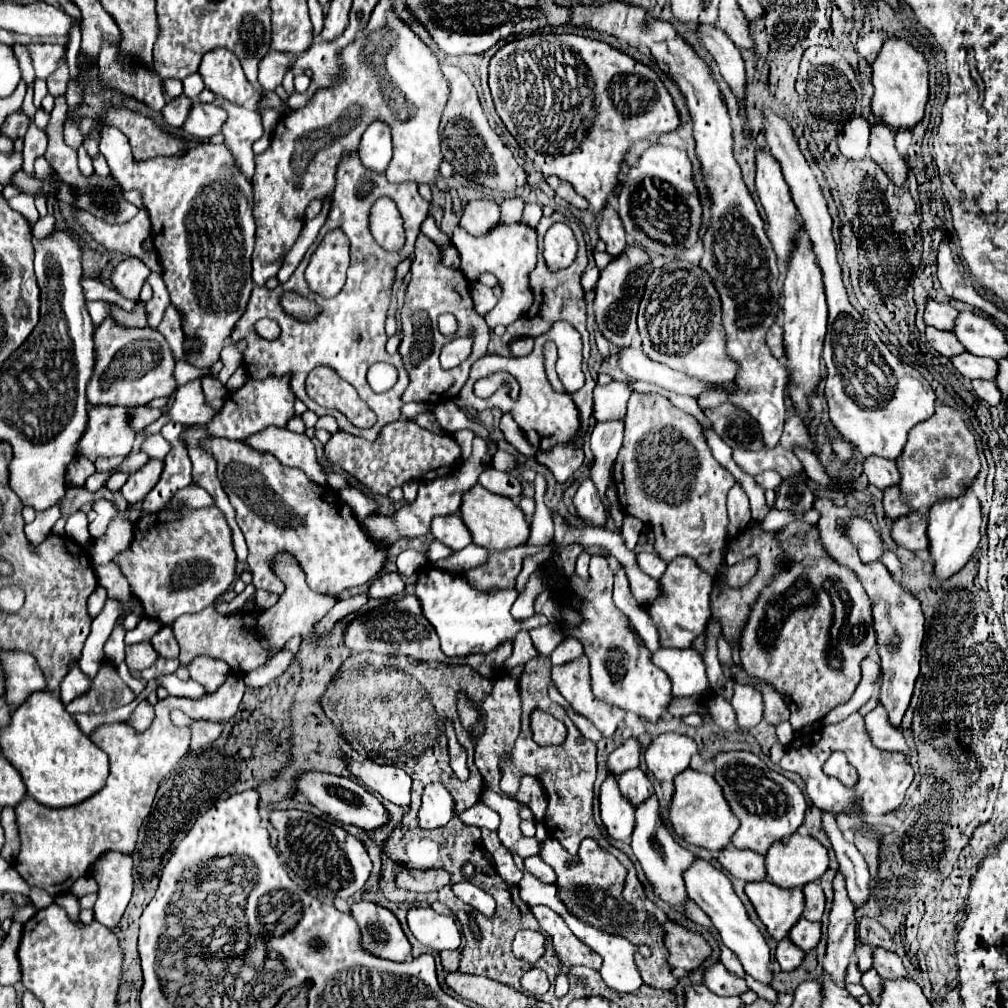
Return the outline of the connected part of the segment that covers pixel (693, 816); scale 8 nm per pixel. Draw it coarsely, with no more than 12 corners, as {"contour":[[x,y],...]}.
{"contour":[[691,768],[675,778],[673,830],[713,852],[739,820],[715,778]]}

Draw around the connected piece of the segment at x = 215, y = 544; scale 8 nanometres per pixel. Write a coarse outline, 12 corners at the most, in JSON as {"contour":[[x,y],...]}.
{"contour":[[217,506],[139,518],[119,564],[167,626],[233,584]]}

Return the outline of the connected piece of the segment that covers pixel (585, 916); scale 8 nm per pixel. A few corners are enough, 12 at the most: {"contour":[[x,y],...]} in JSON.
{"contour":[[547,838],[557,896],[583,922],[631,944],[643,982],[673,990],[665,930],[621,896],[625,868],[593,838],[579,864]]}

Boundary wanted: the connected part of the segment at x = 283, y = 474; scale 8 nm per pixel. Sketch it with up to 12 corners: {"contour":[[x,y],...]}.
{"contour":[[239,440],[217,458],[255,588],[291,554],[317,594],[389,558],[339,492]]}

